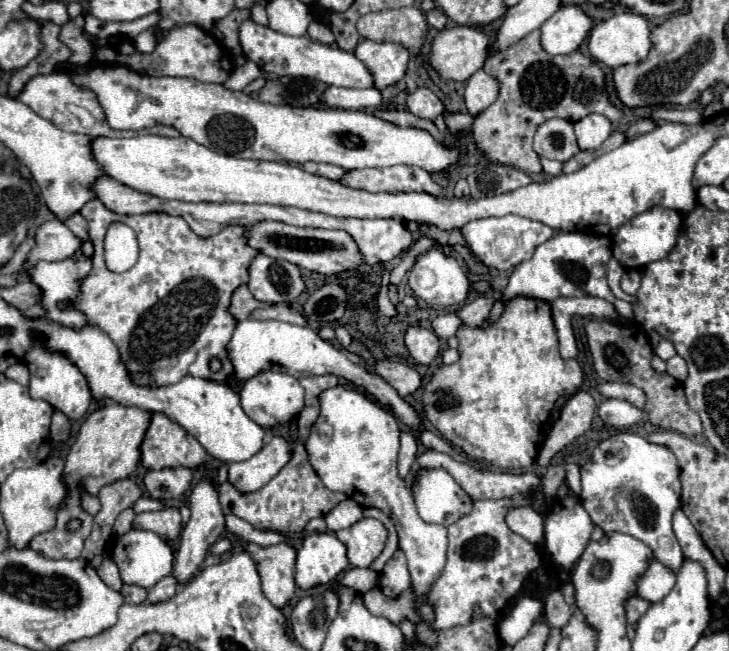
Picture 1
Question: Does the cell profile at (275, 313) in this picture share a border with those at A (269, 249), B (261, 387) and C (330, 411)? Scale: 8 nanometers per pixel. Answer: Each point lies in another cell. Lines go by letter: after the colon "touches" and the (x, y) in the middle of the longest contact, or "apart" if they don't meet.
A: apart
B: apart
C: apart

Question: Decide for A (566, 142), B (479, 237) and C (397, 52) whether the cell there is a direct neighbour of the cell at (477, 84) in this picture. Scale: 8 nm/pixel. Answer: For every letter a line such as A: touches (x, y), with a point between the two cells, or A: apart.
A: apart
B: apart
C: apart

